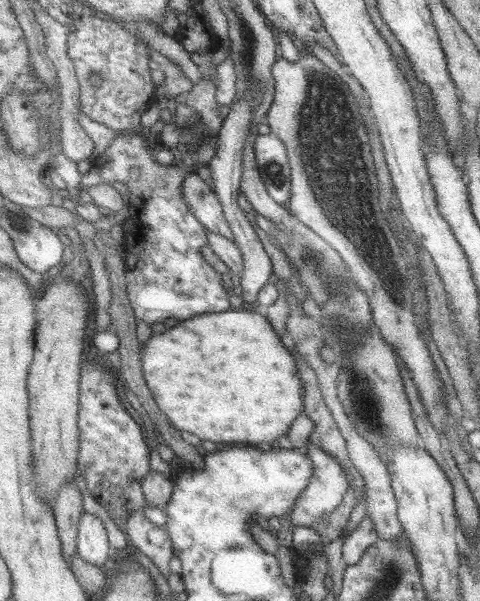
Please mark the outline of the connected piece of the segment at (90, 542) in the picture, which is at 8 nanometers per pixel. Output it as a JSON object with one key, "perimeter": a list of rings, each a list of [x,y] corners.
{"perimeter":[[[85,512],[79,526],[79,555],[90,564],[104,568],[114,551],[108,543],[108,530],[100,518]]]}

